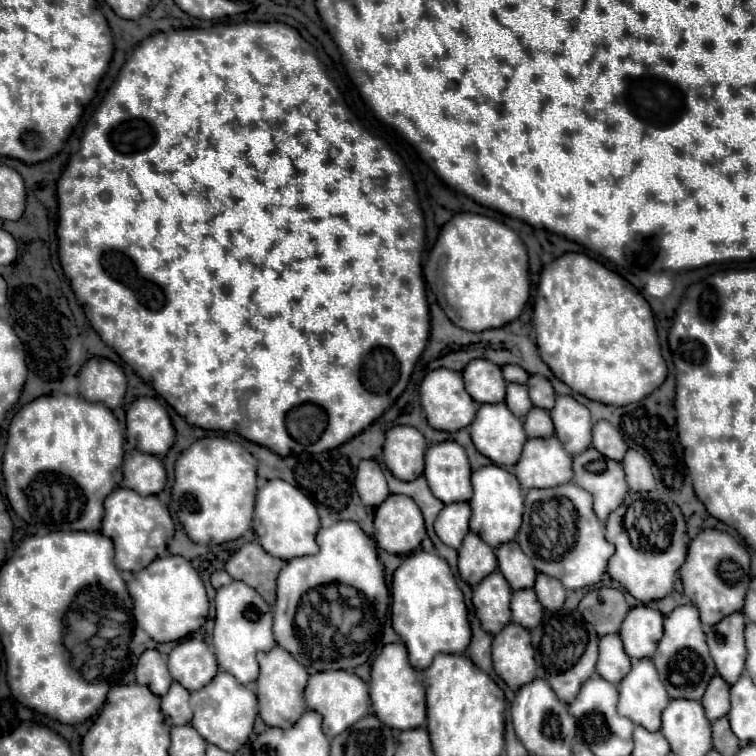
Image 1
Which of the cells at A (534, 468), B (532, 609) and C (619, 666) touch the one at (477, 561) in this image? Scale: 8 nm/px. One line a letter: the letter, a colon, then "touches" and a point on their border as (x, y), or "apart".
A: apart
B: apart
C: apart

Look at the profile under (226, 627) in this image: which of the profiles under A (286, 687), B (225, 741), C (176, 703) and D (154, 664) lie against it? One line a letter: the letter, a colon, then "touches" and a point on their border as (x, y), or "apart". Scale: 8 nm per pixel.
A: touches (258, 662)
B: touches (235, 677)
C: apart
D: apart

